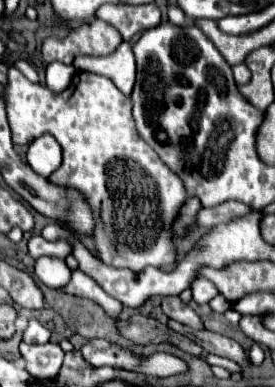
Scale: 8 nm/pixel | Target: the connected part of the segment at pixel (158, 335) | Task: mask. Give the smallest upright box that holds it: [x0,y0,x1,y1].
[117,313,203,355]

